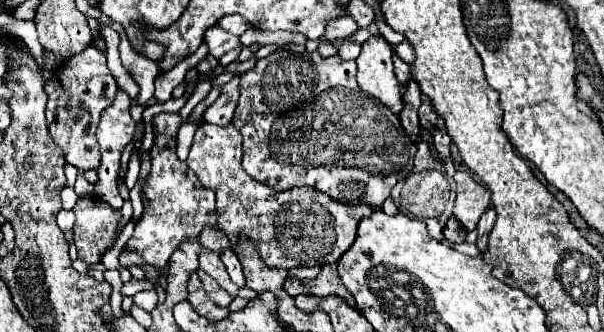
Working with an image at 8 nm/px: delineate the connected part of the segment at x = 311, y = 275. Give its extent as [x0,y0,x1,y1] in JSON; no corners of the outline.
[287,266,320,281]

